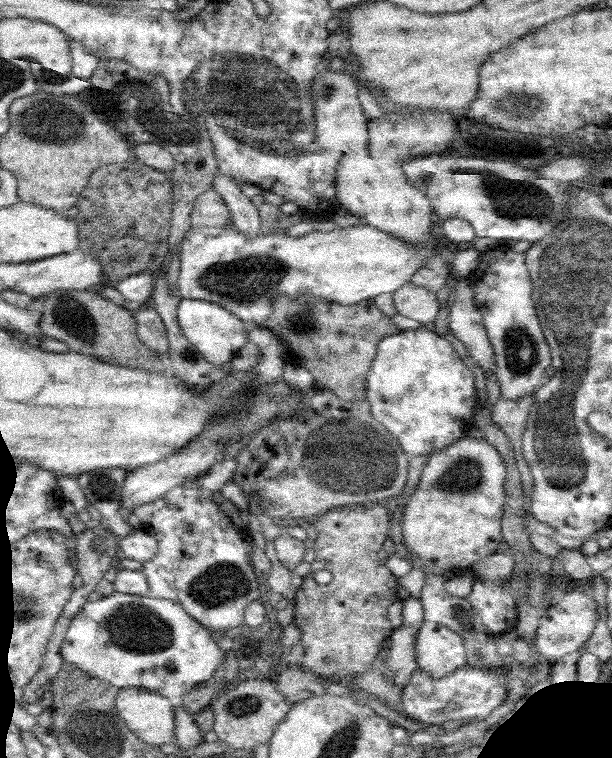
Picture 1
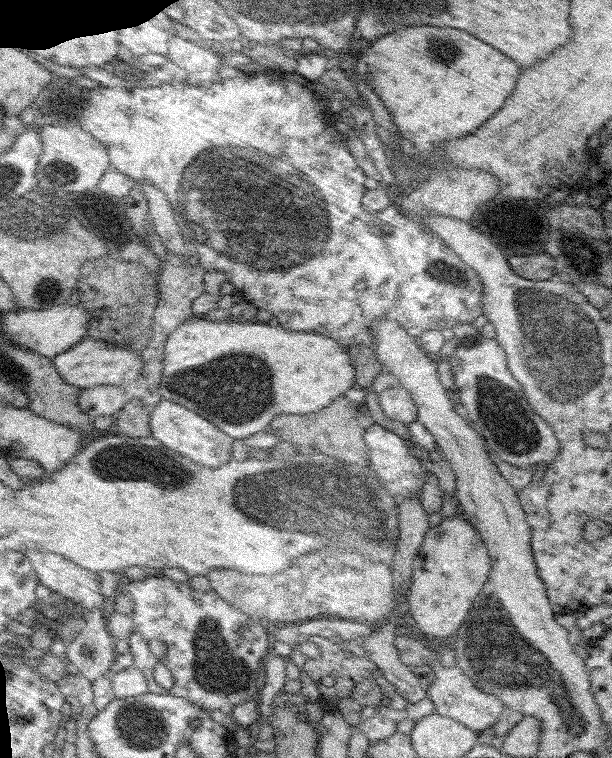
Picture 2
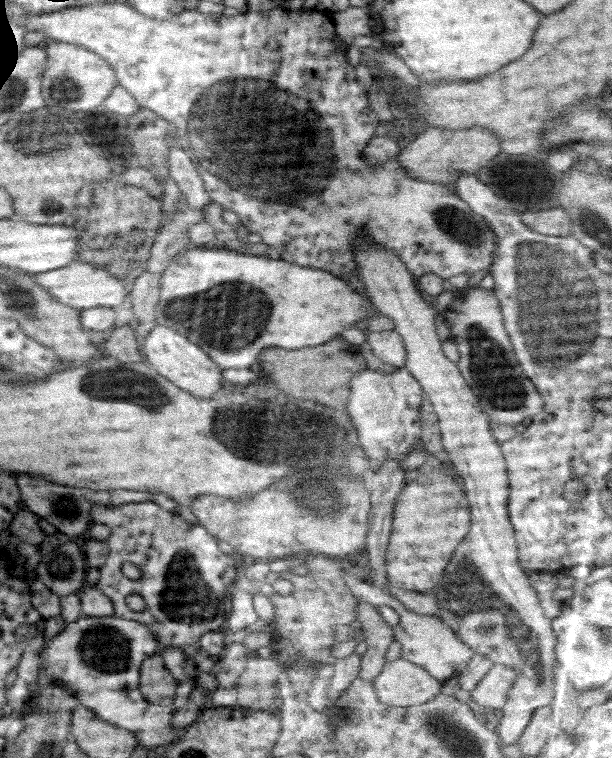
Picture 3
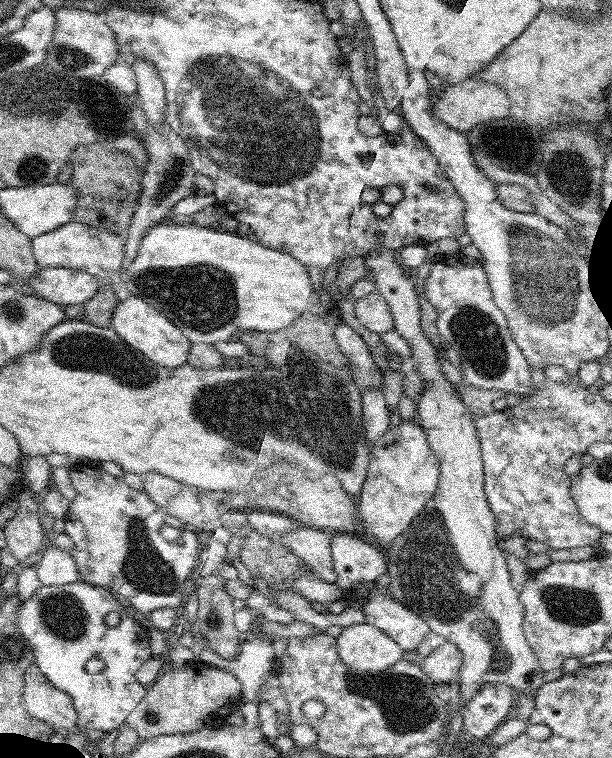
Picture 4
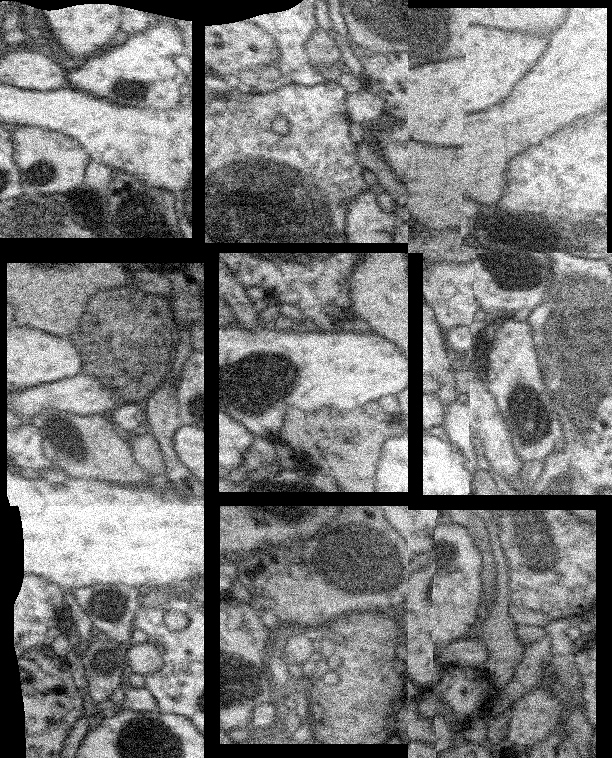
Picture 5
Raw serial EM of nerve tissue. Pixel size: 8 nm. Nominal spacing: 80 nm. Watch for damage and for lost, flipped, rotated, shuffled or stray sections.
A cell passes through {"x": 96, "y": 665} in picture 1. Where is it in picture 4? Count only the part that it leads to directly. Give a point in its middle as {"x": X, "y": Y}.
{"x": 65, "y": 625}

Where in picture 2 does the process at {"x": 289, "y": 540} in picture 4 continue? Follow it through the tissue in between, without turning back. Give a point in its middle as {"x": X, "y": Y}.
{"x": 381, "y": 647}

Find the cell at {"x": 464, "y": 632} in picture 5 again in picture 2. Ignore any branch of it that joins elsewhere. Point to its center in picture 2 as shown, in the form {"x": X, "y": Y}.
{"x": 451, "y": 567}

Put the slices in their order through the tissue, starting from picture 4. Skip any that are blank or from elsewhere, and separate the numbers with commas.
4, 2, 3, 5, 1

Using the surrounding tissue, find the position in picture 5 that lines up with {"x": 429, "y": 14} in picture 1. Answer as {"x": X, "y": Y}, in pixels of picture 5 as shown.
{"x": 445, "y": 143}

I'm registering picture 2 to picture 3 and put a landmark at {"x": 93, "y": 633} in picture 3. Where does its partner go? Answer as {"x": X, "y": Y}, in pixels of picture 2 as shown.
{"x": 125, "y": 712}

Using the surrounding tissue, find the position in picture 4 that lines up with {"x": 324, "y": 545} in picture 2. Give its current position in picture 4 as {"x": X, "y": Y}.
{"x": 278, "y": 440}

